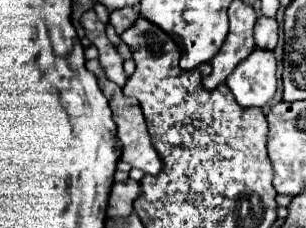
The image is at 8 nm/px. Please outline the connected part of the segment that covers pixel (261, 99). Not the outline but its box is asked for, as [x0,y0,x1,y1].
[227,50,275,106]

